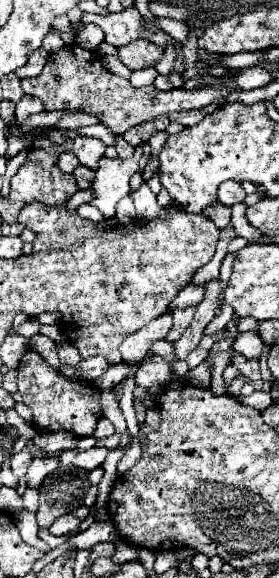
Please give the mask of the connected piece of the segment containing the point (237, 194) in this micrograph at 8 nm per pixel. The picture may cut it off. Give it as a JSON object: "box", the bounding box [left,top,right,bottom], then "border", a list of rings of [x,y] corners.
{"box":[219,181,245,207],"border":[[[225,181],[219,187],[219,203],[225,207],[233,207],[237,203],[243,203],[245,191],[237,181]]]}

